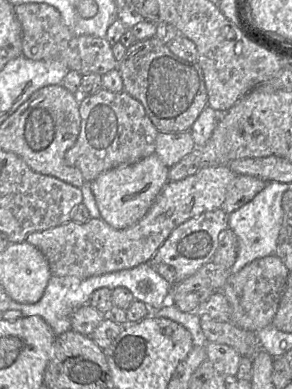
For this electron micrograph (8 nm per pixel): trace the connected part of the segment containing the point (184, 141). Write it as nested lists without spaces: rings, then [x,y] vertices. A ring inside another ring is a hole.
[[[189,131],[159,132],[156,138],[155,154],[169,168],[191,153],[196,147]]]

